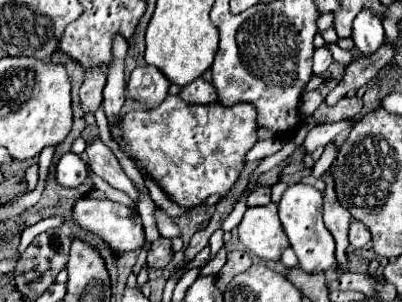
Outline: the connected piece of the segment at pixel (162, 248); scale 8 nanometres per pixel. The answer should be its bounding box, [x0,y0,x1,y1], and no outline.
[148,239,172,269]

